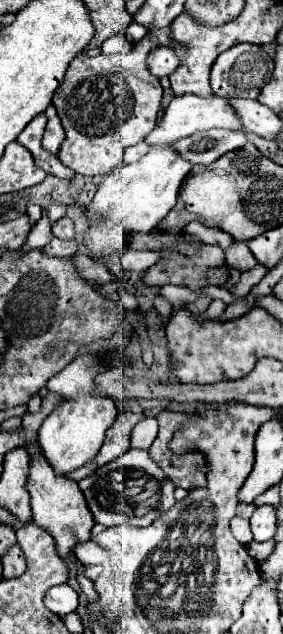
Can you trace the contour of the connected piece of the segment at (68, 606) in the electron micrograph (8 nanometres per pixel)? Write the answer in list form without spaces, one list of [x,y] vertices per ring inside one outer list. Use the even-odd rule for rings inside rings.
[[[68,583],[56,585],[56,587],[46,591],[44,605],[46,605],[48,611],[64,617],[64,615],[76,611],[76,607],[78,607],[78,593]]]

